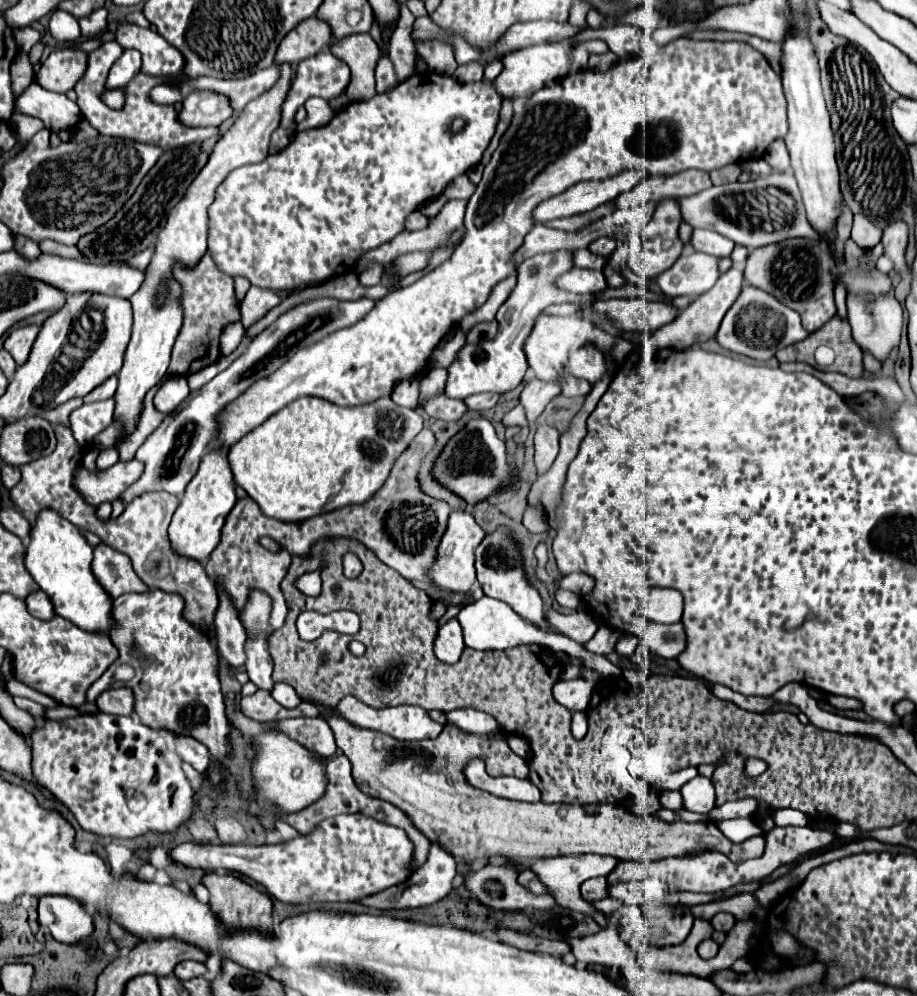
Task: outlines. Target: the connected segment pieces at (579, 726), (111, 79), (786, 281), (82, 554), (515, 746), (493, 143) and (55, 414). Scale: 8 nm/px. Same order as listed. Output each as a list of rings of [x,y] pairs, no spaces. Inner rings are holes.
[[[574,712],[572,716],[572,734],[574,738],[582,738],[588,730],[588,716],[586,712]]]
[[[134,48],[124,50],[124,54],[110,68],[106,88],[124,88],[134,78],[134,74],[140,72],[140,62],[142,62],[142,54],[138,50]]]
[[[788,238],[782,242],[754,248],[748,254],[744,278],[750,286],[772,294],[776,300],[802,316],[802,326],[812,332],[836,314],[834,304],[834,258],[824,240]]]
[[[44,510],[38,514],[38,520],[32,530],[32,540],[26,548],[26,568],[32,578],[42,586],[42,590],[50,596],[54,610],[58,616],[70,620],[78,628],[86,632],[104,632],[112,630],[112,598],[102,588],[98,578],[92,572],[92,552],[94,548],[86,542],[84,534],[60,518],[52,510]]]
[[[512,736],[512,742],[508,742],[508,744],[510,744],[510,748],[512,748],[518,756],[524,756],[524,760],[530,760],[530,758],[532,758],[530,746],[528,746],[528,742],[524,742],[524,738]]]
[[[508,98],[504,99],[501,104],[501,109],[499,113],[500,120],[496,127],[495,134],[490,141],[490,146],[486,148],[480,161],[480,163],[482,163],[483,165],[486,165],[490,161],[492,152],[494,152],[496,148],[499,146],[500,140],[504,132],[508,129],[508,126],[510,125],[513,115],[513,100],[510,100]]]
[[[72,398],[70,402],[64,402],[62,406],[50,410],[48,414],[42,414],[42,416],[44,416],[50,424],[56,424],[56,422],[64,422],[64,424],[68,424],[68,414],[70,414],[74,408],[78,408],[80,404],[82,404],[82,398]]]

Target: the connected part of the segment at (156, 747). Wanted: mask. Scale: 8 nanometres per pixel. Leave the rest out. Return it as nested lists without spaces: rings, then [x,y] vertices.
[[[80,714],[74,718],[38,722],[30,734],[32,776],[60,798],[76,816],[78,824],[98,836],[134,838],[148,830],[176,830],[192,812],[194,790],[182,772],[180,756],[168,746],[160,730],[154,730],[138,718],[114,714]]]

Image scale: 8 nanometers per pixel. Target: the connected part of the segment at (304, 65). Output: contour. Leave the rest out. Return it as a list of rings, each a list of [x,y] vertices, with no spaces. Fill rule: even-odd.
[[[326,52],[326,54],[316,54],[304,62],[298,64],[296,68],[296,74],[294,74],[294,80],[292,80],[292,86],[288,90],[288,96],[282,104],[282,120],[280,120],[280,126],[290,130],[290,118],[294,118],[296,110],[312,96],[320,96],[324,100],[334,100],[338,98],[340,94],[346,92],[348,88],[348,82],[350,82],[350,68],[346,62],[342,62],[340,58],[336,58],[332,52]]]

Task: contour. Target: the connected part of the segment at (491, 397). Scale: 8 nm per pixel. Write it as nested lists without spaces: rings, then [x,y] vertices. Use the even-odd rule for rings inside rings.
[[[486,392],[486,394],[474,394],[470,398],[466,398],[464,402],[470,406],[470,410],[490,410],[498,404],[500,394],[494,392]]]

